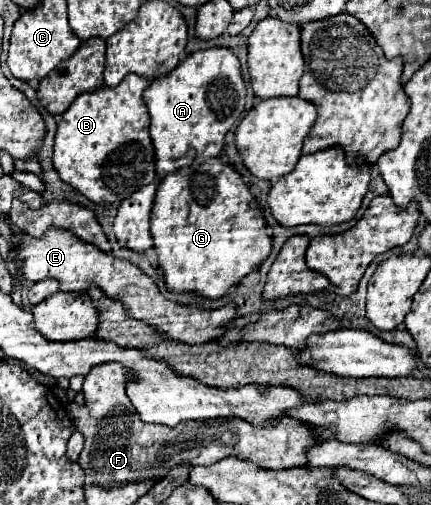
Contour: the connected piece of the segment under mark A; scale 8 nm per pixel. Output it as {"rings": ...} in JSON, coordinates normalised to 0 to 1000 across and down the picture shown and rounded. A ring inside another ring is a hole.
{"rings":[[[494,91],[480,99],[457,99],[415,123],[411,135],[387,147],[360,150],[332,182],[336,206],[350,226],[350,277],[364,301],[364,349],[415,337],[443,325],[452,313],[490,313],[513,305],[522,265],[555,238],[568,218],[568,158],[559,150],[559,123],[536,95]]]}

